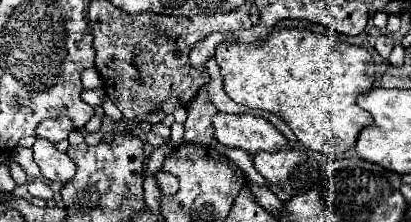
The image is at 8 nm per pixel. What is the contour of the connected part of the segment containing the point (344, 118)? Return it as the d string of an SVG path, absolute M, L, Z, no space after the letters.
M282 28L254 44L224 42L216 48L214 58L224 76L224 90L234 102L280 116L312 150L346 152L360 130L374 122L356 102L358 96L372 90L376 80L374 58L362 46L336 42L328 34L312 30Z

